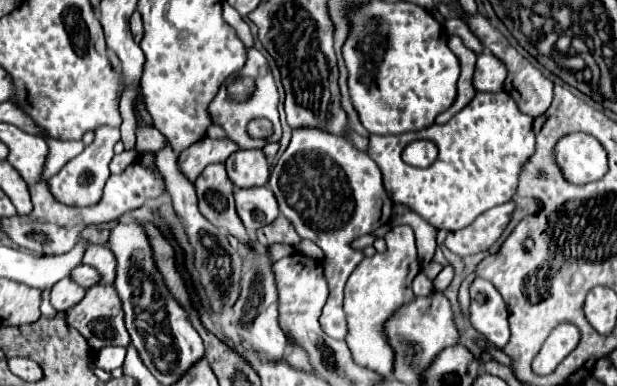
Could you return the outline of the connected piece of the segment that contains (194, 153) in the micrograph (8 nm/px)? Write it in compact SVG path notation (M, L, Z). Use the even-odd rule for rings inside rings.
M205 136L201 142L189 146L189 150L183 150L179 154L179 168L189 180L195 180L205 170L205 166L213 162L225 162L237 150L239 146L229 138L215 140Z

